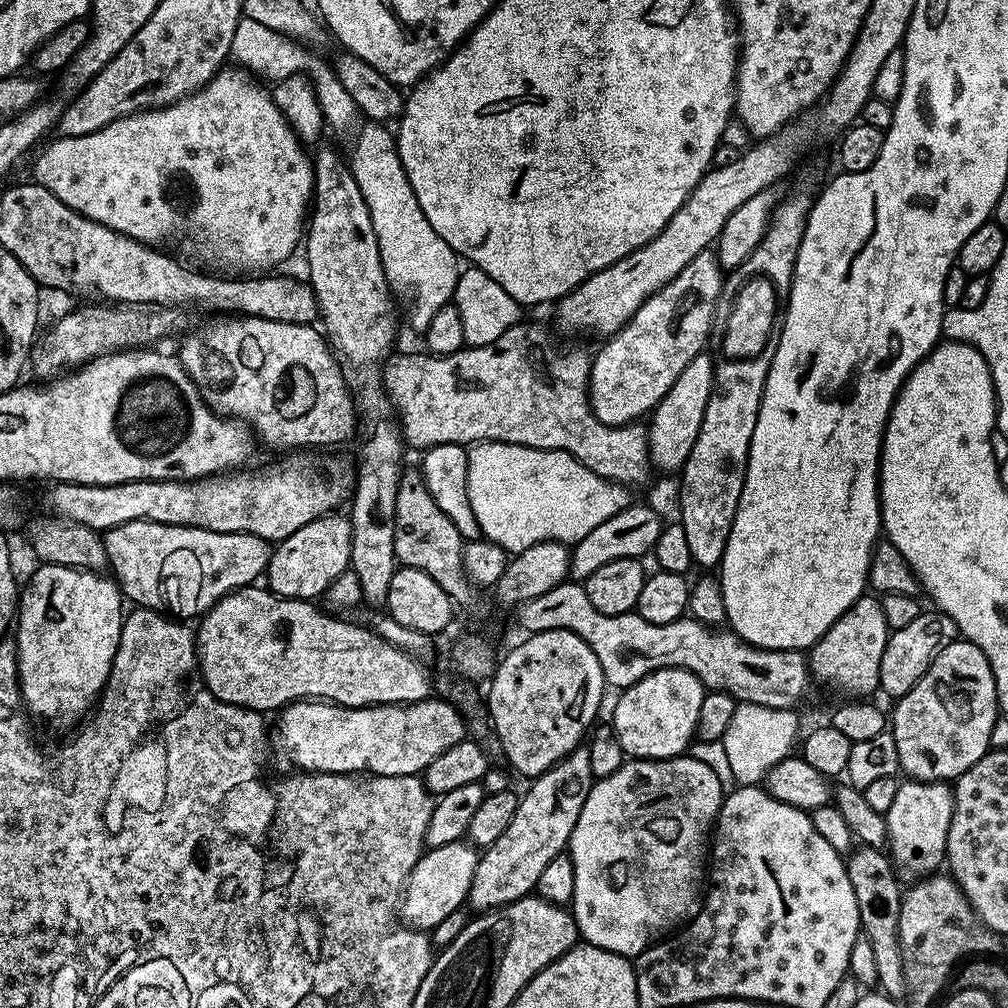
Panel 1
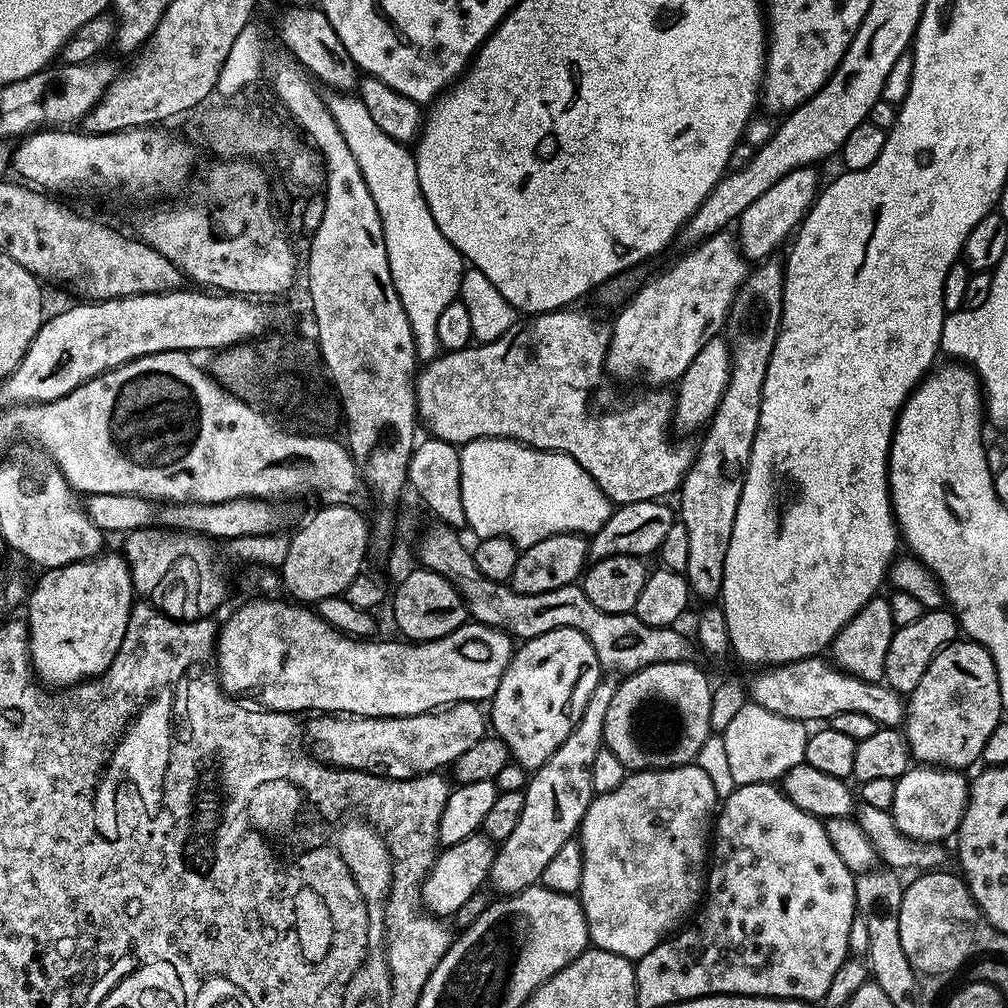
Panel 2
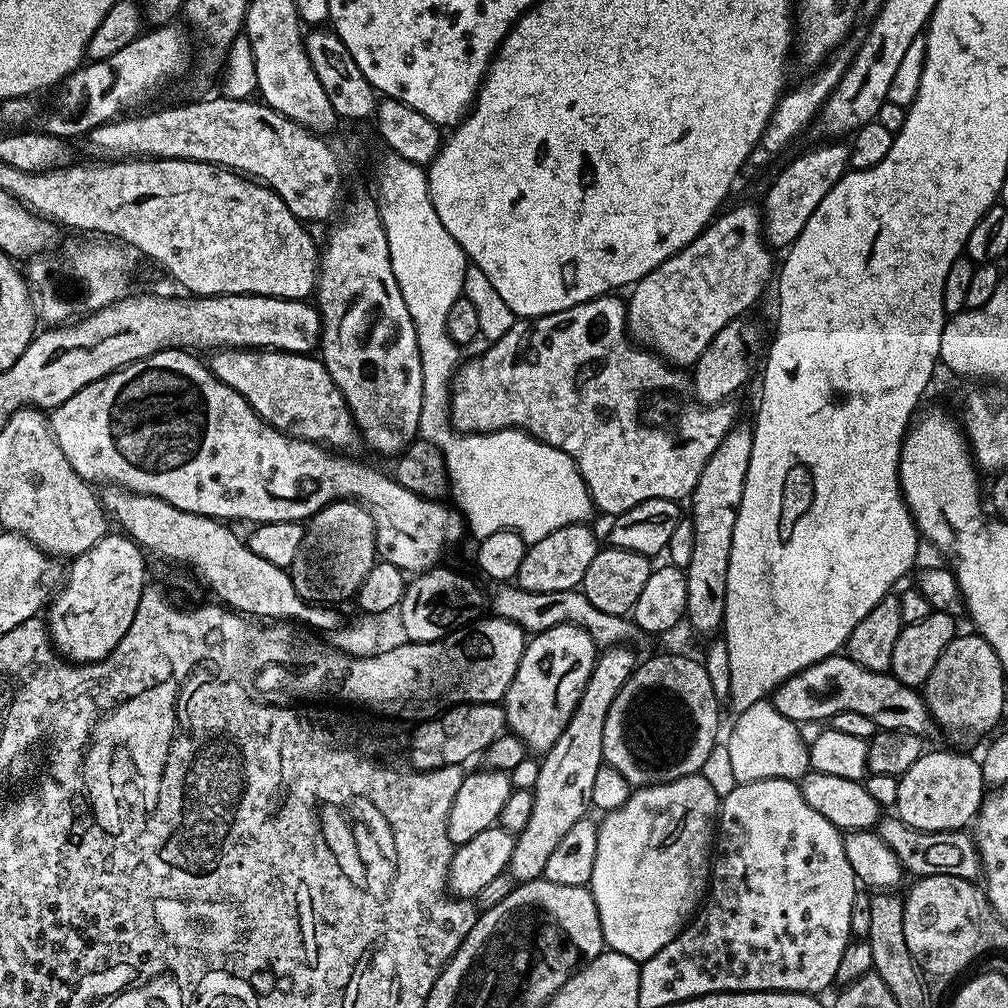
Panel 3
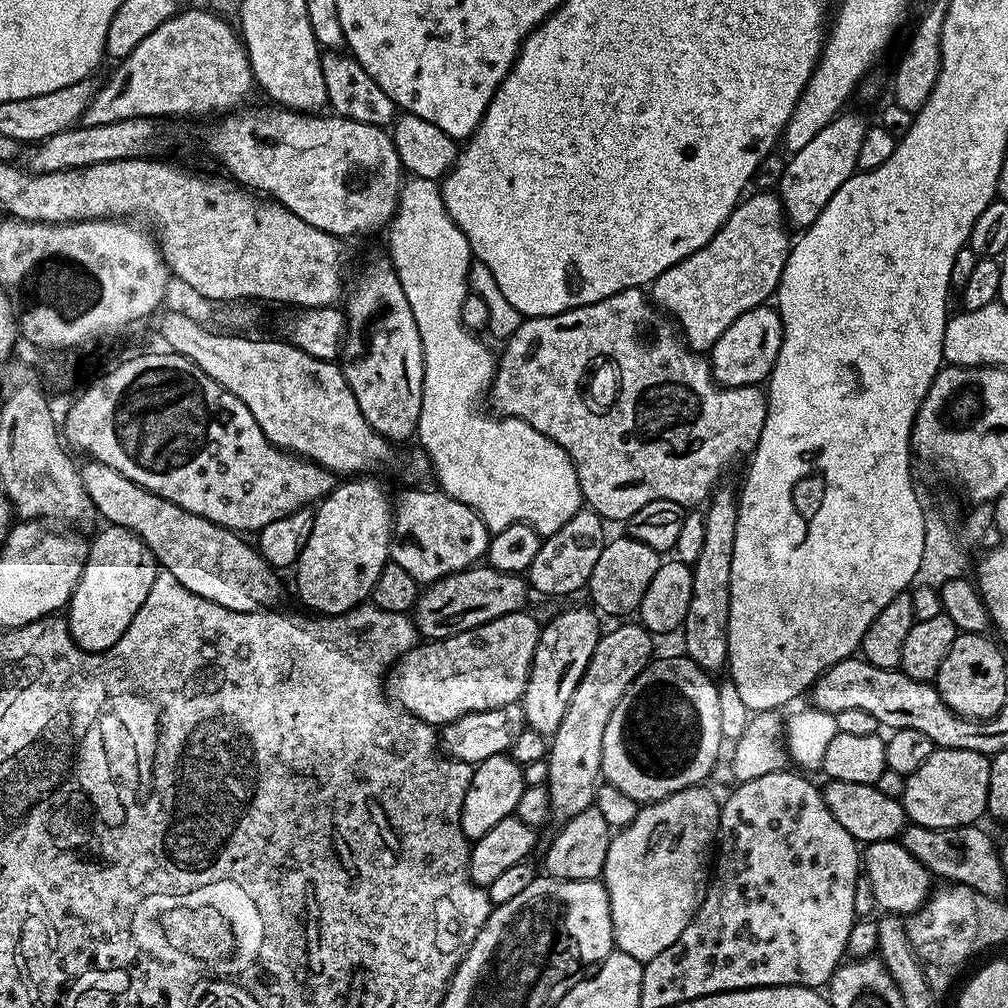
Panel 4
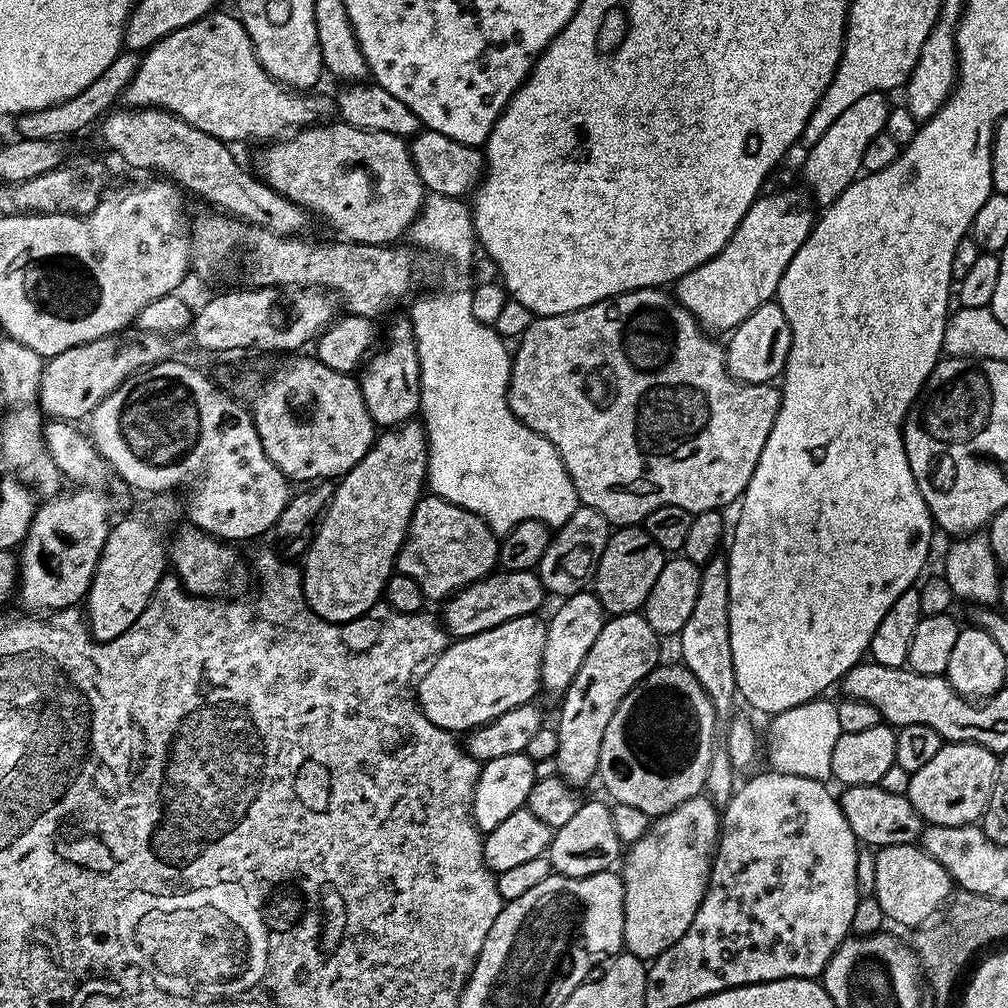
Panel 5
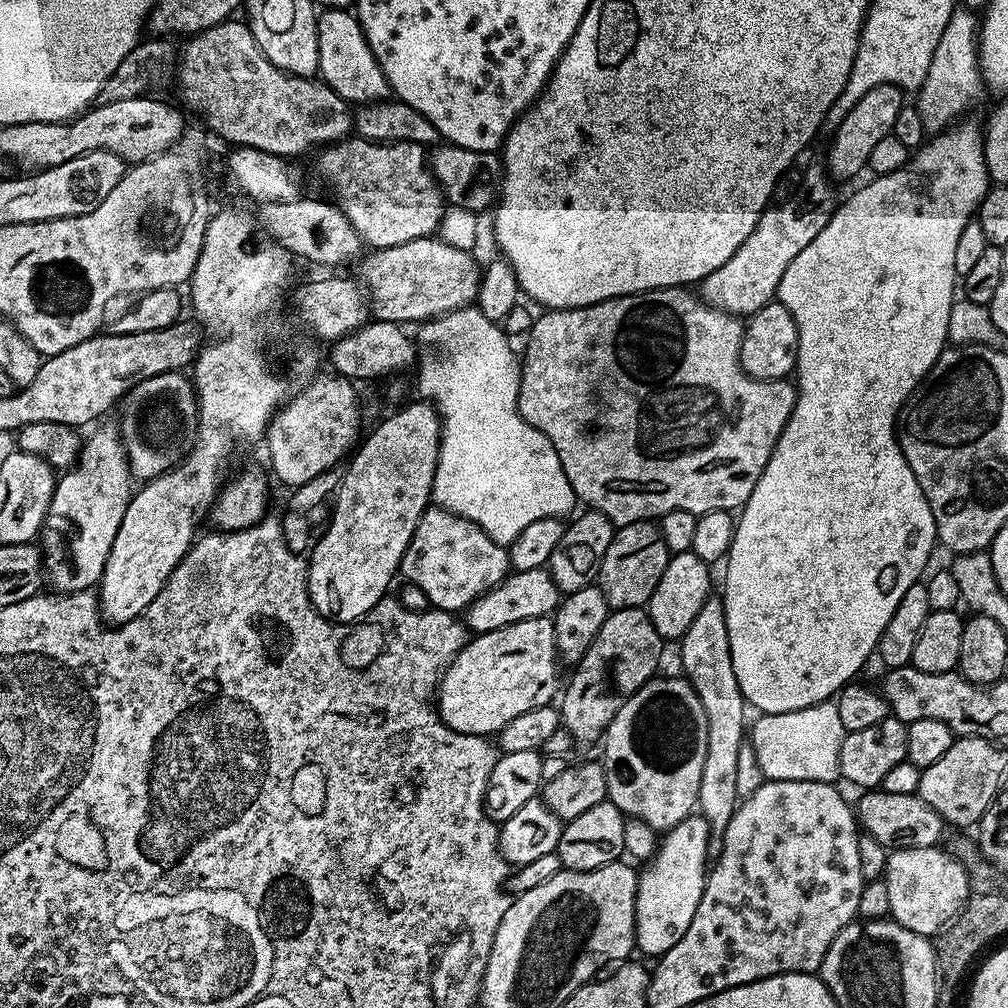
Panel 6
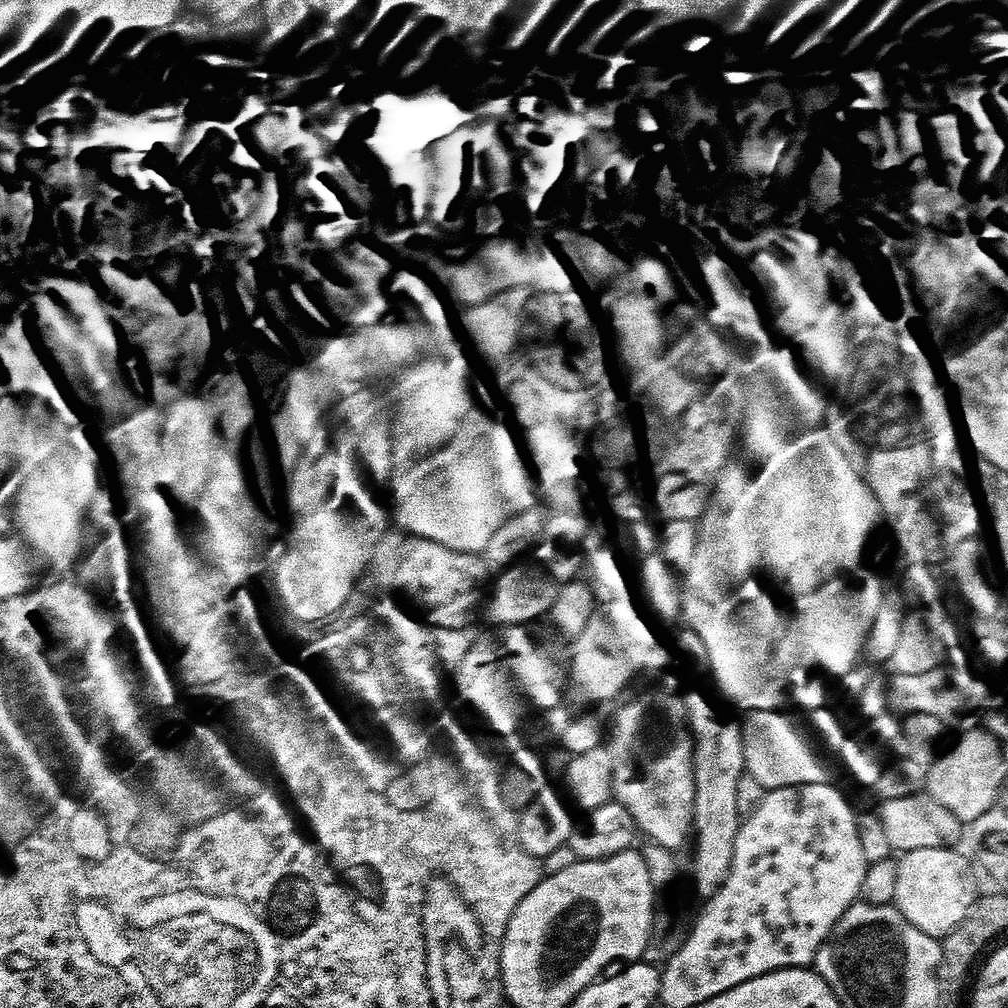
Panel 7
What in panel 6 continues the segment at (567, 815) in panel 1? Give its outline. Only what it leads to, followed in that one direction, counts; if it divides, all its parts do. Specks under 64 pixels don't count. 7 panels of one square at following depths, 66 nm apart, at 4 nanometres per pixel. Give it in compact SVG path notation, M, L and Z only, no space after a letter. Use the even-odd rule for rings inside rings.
M643 607L618 608L609 611L602 630L586 650L580 663L571 669L572 681L567 681L558 700L562 727L577 745L592 744L603 737L608 724L618 710L646 681L657 675L660 651L665 641L654 630L652 619Z

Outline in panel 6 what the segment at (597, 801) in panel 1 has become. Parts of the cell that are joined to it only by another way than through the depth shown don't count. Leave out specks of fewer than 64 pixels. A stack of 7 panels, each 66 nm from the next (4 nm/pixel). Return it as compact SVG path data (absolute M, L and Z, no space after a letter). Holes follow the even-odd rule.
M699 814L688 816L678 822L678 826L663 833L655 856L639 869L636 881L636 948L651 958L666 954L666 950L677 944L682 939L682 934L686 934L690 922L694 922L694 910L698 910L698 902L702 902L704 882L710 871L708 840L710 841L710 833L706 818Z

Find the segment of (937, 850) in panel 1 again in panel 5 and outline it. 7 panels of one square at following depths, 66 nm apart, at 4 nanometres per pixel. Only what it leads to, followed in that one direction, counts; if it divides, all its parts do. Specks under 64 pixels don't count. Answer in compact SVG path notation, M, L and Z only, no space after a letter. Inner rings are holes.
M941 743L938 754L922 770L911 773L906 793L908 801L928 824L962 826L976 824L988 808L992 787L996 785L998 756L986 746Z

